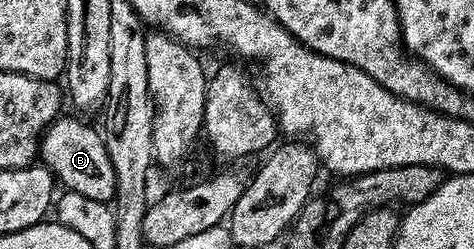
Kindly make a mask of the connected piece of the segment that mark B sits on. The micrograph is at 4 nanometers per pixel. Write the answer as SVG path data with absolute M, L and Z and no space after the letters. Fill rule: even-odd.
M64 117L49 122L40 135L39 161L52 171L64 190L73 190L89 200L111 203L116 197L116 177L114 164L110 164L110 152L106 152L103 133L76 118Z

